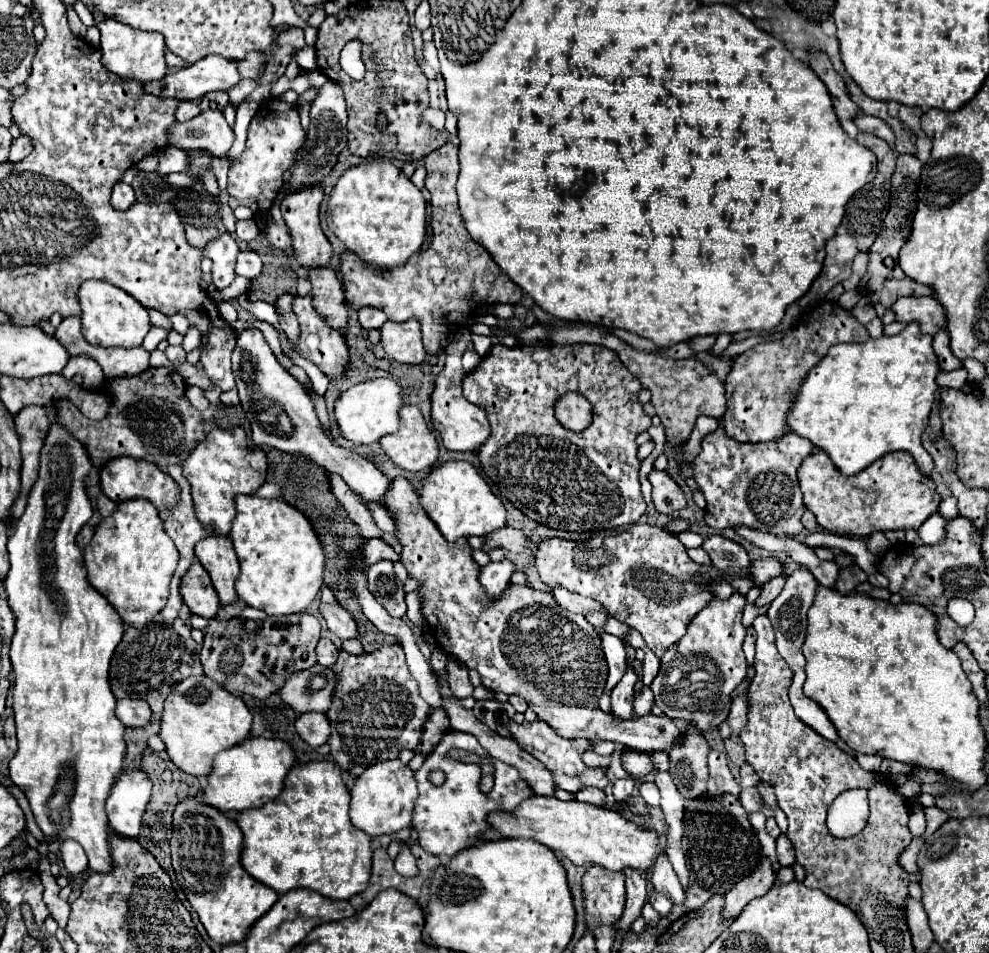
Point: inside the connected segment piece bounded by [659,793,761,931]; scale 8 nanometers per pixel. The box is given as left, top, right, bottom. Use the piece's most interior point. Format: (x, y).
(720, 851)

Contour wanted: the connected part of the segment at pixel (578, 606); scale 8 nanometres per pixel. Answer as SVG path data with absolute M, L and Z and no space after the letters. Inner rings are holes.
M557 587L557 589L553 589L553 595L555 595L555 601L557 601L563 609L567 609L567 611L571 611L571 613L587 615L589 611L599 611L599 613L605 613L605 615L607 615L607 611L603 609L603 605L599 605L597 601L585 599L585 597L575 595L575 593L567 591L567 589L559 589L559 587Z

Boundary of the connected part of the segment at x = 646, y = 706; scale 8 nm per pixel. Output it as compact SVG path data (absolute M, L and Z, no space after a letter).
M643 687L639 695L635 695L635 717L647 715L653 705L653 693L649 687Z

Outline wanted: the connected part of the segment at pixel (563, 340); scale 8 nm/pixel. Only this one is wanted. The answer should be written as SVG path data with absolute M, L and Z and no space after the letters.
M555 325L551 341L555 345L595 343L595 345L603 345L603 347L609 347L609 349L617 351L617 355L623 361L623 365L635 377L639 377L639 381L641 381L641 385L645 389L649 389L653 393L651 403L655 407L655 413L661 417L661 423L665 425L667 441L673 447L679 447L683 441L689 439L689 435L691 435L691 431L695 427L695 419L699 415L709 415L709 417L721 419L725 415L725 411L727 411L727 399L725 399L723 393L719 393L721 391L719 379L695 359L671 361L671 359L663 359L663 357L659 357L655 353L635 351L631 345L627 345L621 339L617 339L615 335L607 333L607 329L593 327L593 325L571 325L571 327Z

